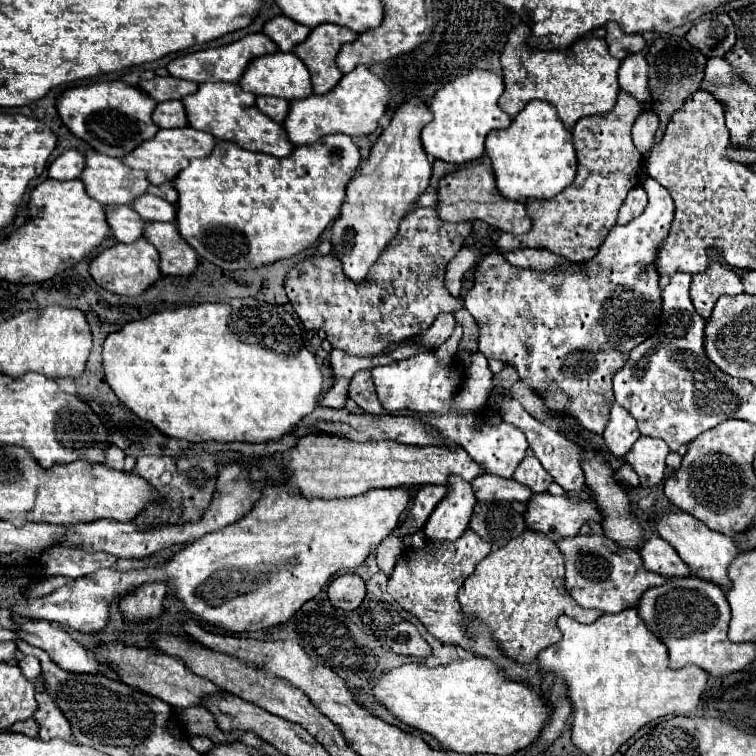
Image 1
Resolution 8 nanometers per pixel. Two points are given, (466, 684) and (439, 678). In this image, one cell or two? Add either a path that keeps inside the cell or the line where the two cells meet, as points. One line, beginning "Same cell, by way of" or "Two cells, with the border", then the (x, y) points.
Same cell, by way of (452, 684)

